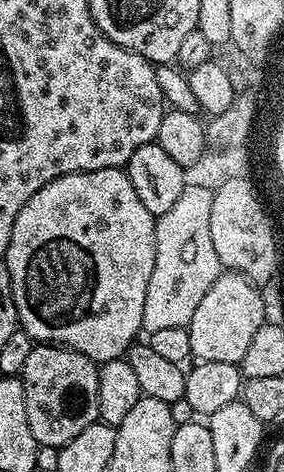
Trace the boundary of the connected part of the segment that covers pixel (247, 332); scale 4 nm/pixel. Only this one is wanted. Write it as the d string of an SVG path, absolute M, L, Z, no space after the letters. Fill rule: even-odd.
M226 271L203 294L203 302L187 325L191 338L192 359L197 362L231 362L240 365L251 338L267 322L265 300L254 281L239 272Z

